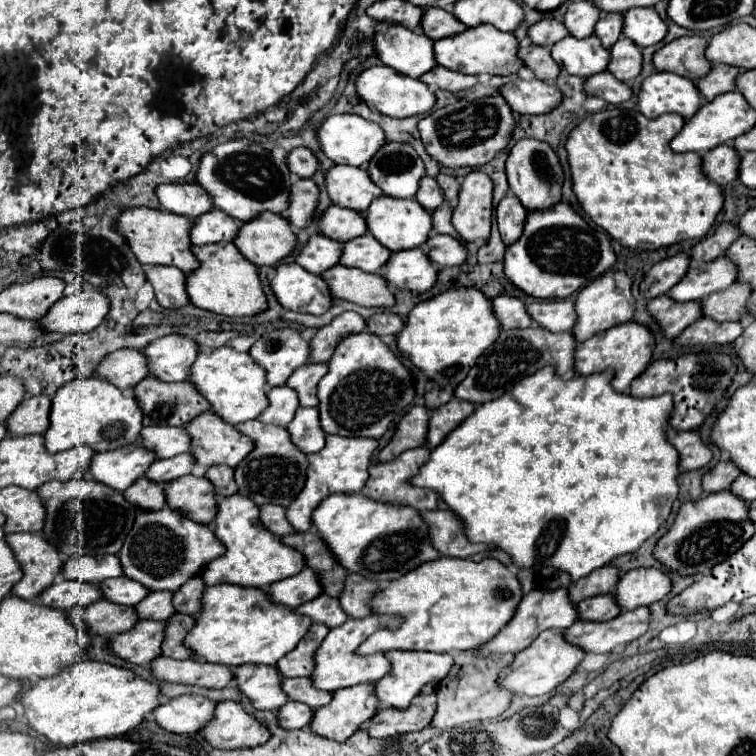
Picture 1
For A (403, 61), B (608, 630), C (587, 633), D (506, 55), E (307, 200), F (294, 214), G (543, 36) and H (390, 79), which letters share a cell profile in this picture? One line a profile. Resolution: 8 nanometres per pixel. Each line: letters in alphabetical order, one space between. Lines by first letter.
A
B C
D
E F
G
H

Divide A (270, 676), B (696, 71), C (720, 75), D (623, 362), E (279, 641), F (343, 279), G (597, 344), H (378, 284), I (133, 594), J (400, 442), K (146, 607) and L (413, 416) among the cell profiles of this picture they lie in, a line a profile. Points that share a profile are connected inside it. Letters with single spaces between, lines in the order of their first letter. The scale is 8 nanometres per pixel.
A
B
C
D G
E
F H
I
J L
K

